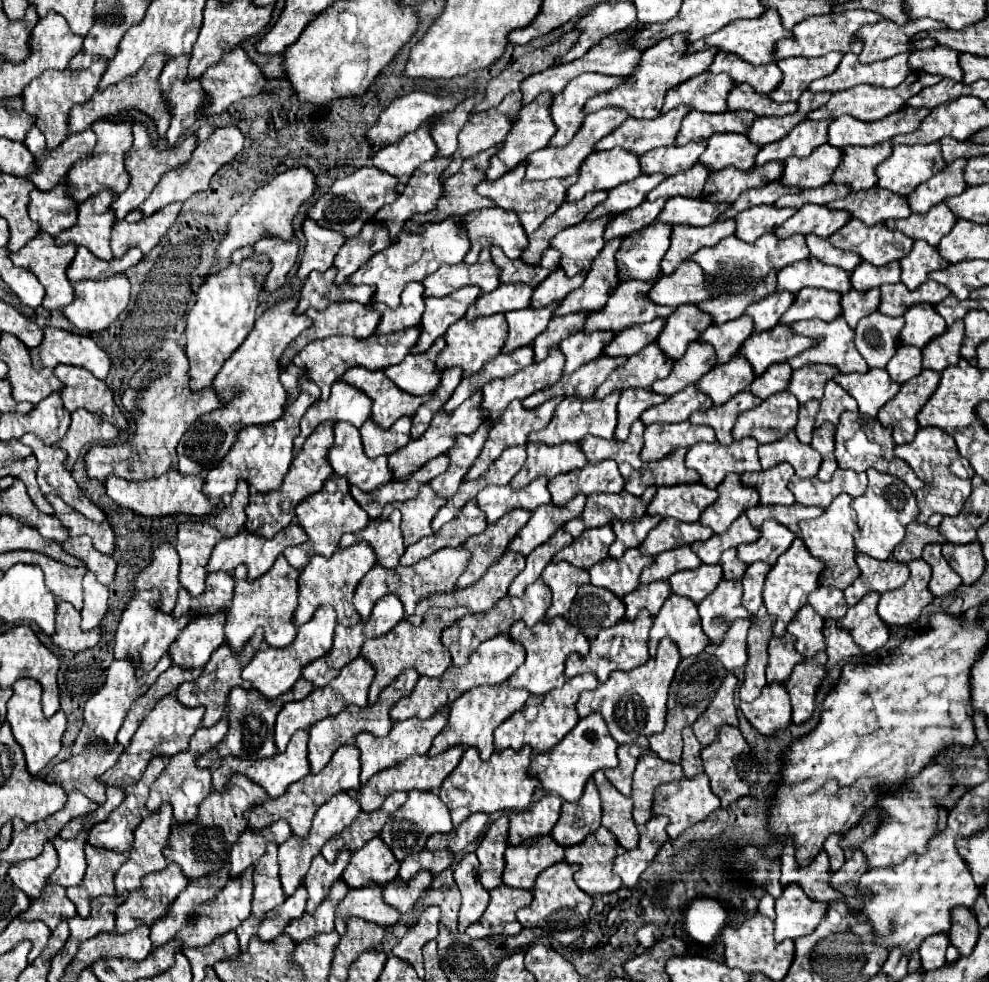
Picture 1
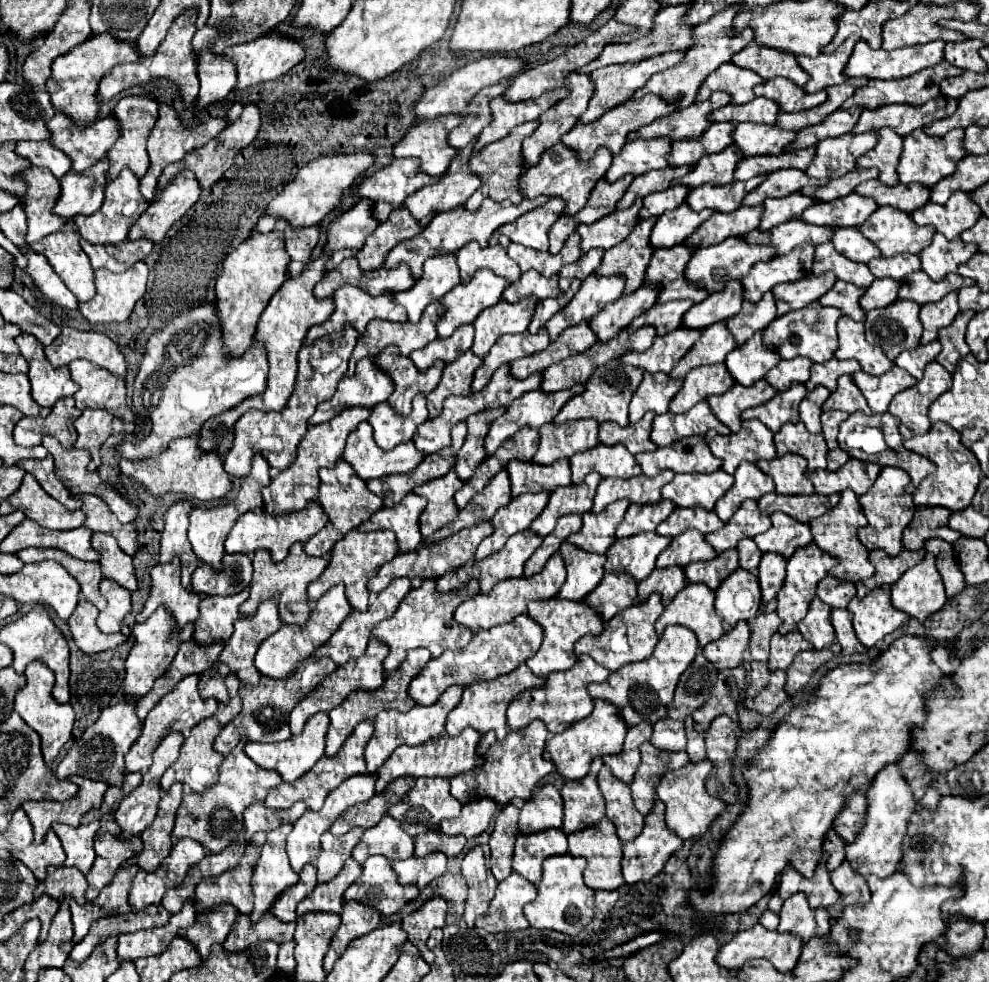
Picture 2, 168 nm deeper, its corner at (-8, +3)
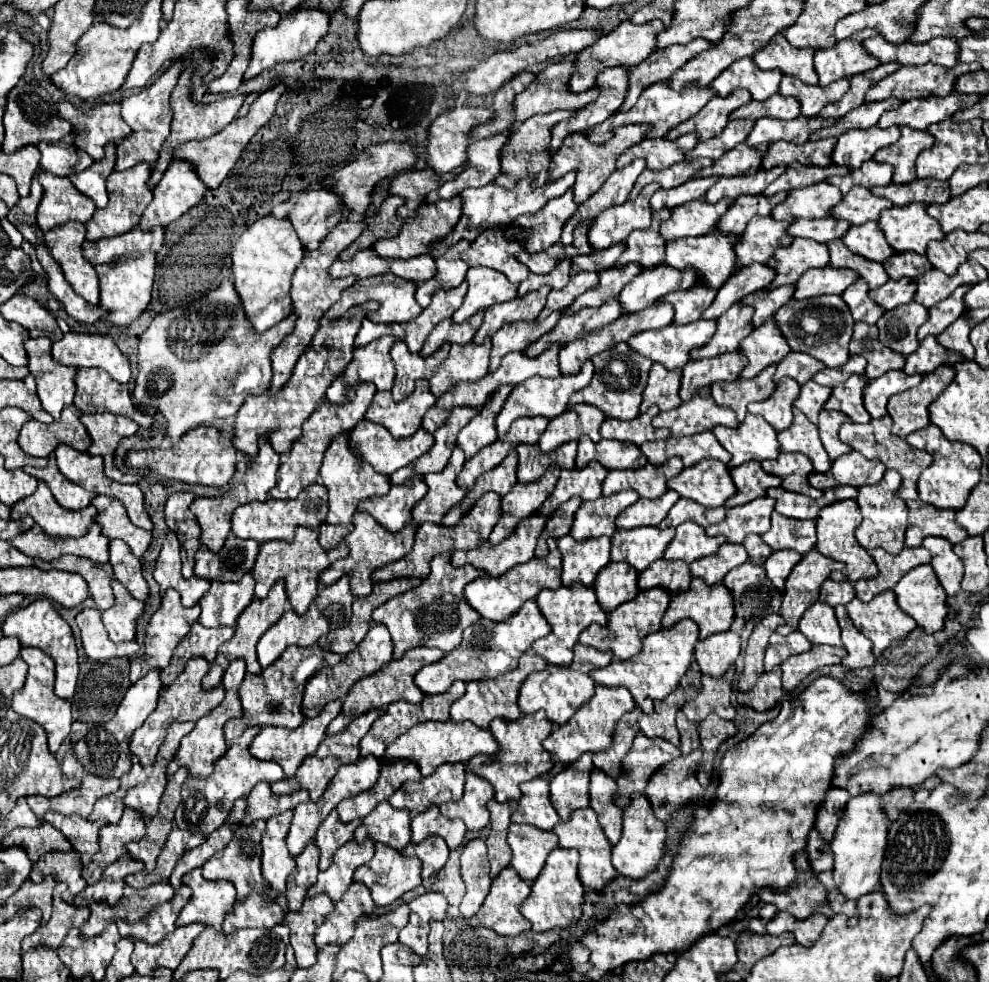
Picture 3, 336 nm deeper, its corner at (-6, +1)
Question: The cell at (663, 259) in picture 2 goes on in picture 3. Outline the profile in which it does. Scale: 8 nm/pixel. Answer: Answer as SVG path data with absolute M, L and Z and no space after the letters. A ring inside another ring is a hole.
M707 233L703 237L691 237L691 239L677 239L667 243L667 263L685 269L695 267L699 273L699 281L711 289L719 289L735 271L735 245L739 241L739 235L735 233Z

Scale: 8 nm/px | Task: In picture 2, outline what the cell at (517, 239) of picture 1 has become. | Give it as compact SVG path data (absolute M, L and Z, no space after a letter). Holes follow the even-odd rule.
M549 199L547 203L539 205L537 209L521 215L513 223L501 225L489 239L489 245L497 245L499 235L507 235L513 243L521 243L525 247L547 251L547 231L557 221L561 211L565 209L565 203L561 199Z

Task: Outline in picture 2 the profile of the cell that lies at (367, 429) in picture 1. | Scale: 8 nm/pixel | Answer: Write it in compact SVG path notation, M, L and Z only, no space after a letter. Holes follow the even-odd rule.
M417 395L413 399L413 411L407 417L393 415L393 409L389 407L389 403L381 403L373 407L367 421L371 423L373 439L381 449L393 449L399 443L407 443L411 441L417 427L427 421L425 395Z

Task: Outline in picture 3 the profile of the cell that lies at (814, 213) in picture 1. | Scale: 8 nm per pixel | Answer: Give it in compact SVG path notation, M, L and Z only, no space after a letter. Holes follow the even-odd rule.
M851 187L851 191L843 197L843 201L833 209L833 217L845 219L851 225L863 225L865 221L879 219L883 209L893 207L891 201L875 197L867 187Z

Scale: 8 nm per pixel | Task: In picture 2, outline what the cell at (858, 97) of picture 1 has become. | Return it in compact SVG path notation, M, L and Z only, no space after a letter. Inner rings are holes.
M943 61L937 67L929 67L925 71L919 71L917 75L911 75L909 79L893 79L893 81L871 79L865 87L861 87L863 99L859 105L865 109L877 109L891 103L923 105L939 95L939 83L945 77L955 77L955 75L961 75L961 69Z

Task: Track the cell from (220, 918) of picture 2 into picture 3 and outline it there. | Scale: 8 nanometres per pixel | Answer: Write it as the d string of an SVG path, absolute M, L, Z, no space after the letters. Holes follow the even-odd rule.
M193 869L183 875L183 883L193 889L193 895L179 913L177 925L203 923L221 929L223 919L237 897L231 881L207 881L203 879L201 869Z

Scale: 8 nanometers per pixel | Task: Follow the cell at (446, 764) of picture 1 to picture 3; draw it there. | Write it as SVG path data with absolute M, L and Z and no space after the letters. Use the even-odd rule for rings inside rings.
M425 721L419 725L413 725L407 733L399 735L387 751L383 759L413 759L423 775L431 775L439 765L443 763L467 763L471 757L479 753L497 753L499 743L495 741L493 733L489 729L479 729L471 723L439 723L439 721Z

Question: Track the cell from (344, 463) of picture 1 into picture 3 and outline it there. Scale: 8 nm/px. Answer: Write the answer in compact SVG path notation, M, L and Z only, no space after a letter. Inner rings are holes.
M361 421L351 431L351 447L361 455L363 461L373 465L373 469L383 475L391 475L397 469L409 465L411 461L415 461L417 457L427 453L431 449L431 445L433 445L433 437L423 427L411 437L391 437L391 433L387 433L387 429L383 429L383 425L375 425L371 421Z

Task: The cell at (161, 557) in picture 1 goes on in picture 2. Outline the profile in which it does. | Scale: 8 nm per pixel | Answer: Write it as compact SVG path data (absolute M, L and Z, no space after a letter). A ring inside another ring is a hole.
M175 503L165 515L165 529L161 535L161 553L159 563L171 563L171 559L181 561L181 585L185 589L191 587L191 573L197 569L199 559L193 555L191 543L187 539L189 525L189 503Z

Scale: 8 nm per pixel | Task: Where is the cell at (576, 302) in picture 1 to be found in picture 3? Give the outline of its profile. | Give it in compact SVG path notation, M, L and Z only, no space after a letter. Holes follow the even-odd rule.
M671 209L655 211L653 223L649 229L639 229L639 231L631 233L627 239L627 249L619 257L617 265L621 267L621 265L633 263L633 261L639 261L643 265L643 269L649 269L649 267L663 263L667 241L661 237L659 225L669 217L671 217Z

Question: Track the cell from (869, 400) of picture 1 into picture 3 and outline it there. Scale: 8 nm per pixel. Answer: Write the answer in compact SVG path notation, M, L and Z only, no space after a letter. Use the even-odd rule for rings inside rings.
M891 371L875 381L867 381L865 389L865 409L871 419L881 419L887 415L887 401L891 395L903 393L921 383L923 375L907 375L905 371Z

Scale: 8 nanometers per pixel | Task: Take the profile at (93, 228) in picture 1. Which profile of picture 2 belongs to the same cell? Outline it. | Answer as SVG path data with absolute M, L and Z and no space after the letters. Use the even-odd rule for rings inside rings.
M121 171L119 177L113 183L107 183L105 187L105 201L101 205L99 211L95 211L93 215L85 217L73 217L73 223L77 225L77 233L87 239L89 243L95 245L117 245L123 243L127 239L127 231L129 227L135 223L135 219L139 219L139 215L147 209L145 199L141 199L139 193L139 181L131 171Z

